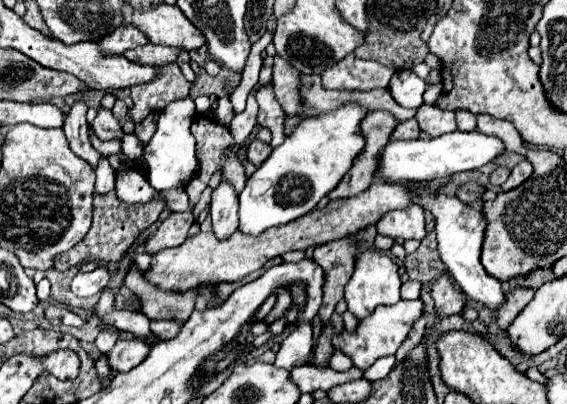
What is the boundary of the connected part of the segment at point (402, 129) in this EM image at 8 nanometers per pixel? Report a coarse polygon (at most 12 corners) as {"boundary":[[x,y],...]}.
{"boundary":[[415,118],[399,122],[393,140],[413,140],[421,136]]}

